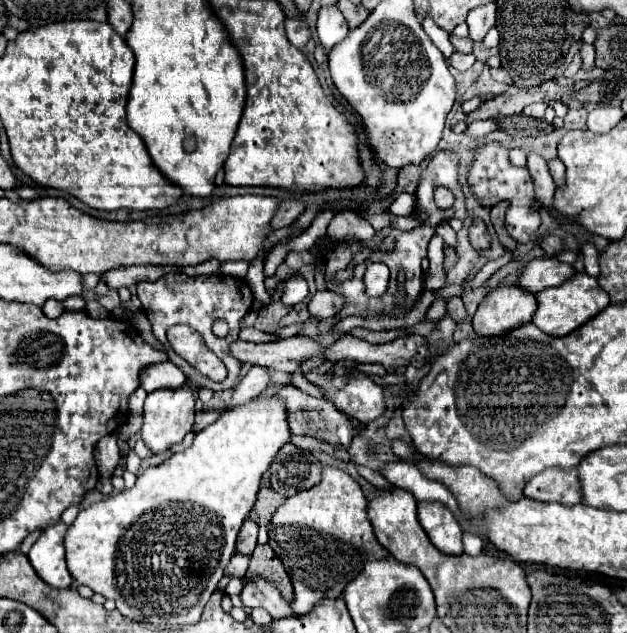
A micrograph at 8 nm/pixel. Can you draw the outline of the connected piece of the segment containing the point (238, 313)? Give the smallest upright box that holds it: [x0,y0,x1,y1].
[137,274,253,392]

